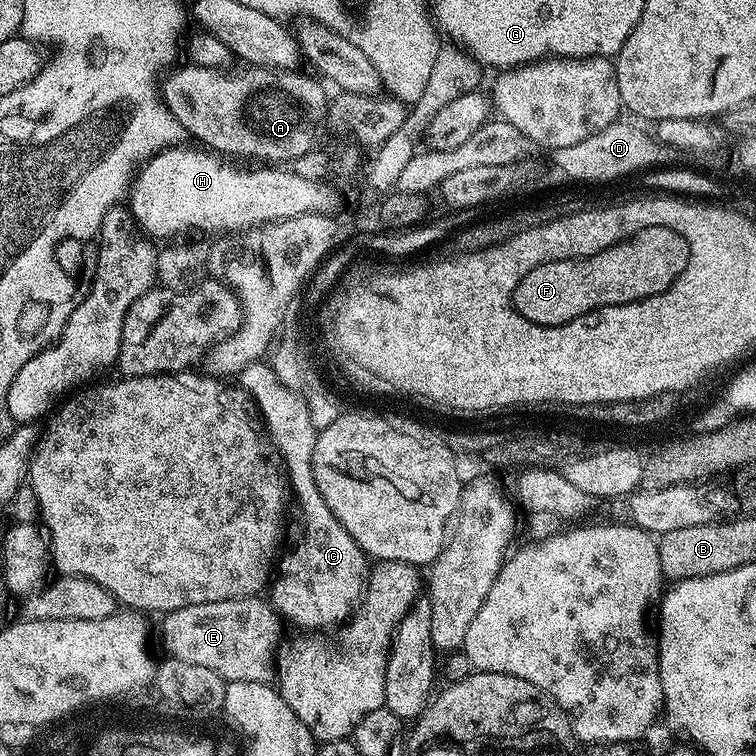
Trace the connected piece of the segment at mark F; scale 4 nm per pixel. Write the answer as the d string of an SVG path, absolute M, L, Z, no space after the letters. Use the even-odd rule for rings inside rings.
M662 226L640 228L633 236L627 236L614 246L598 254L579 256L577 260L551 260L542 266L534 266L518 282L512 295L512 305L516 312L538 326L562 326L587 312L593 312L606 306L633 304L651 296L662 294L679 278L685 265L688 264L688 244L674 230Z

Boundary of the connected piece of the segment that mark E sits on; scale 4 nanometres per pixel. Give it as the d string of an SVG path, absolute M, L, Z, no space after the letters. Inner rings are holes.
M259 595L243 596L233 600L223 600L222 602L206 602L205 604L191 604L185 608L177 608L174 612L169 612L163 617L164 620L164 644L168 647L166 650L168 656L176 656L182 662L194 662L194 666L210 666L210 670L218 673L226 682L262 682L263 684L272 684L276 680L276 654L282 643L280 637L280 623L282 617L271 603L263 604Z

